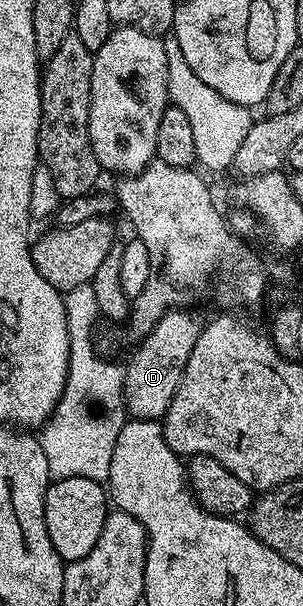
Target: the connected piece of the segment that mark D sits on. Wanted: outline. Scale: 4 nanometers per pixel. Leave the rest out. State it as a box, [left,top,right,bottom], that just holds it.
[123,308,201,420]

